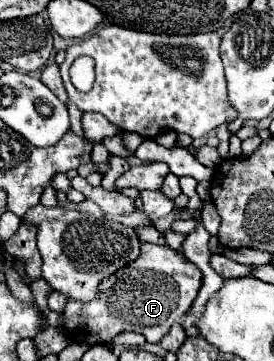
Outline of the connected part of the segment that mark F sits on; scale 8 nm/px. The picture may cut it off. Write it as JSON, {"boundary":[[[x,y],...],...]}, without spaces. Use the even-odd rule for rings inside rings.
{"boundary":[[[143,244],[141,254],[135,262],[127,264],[125,268],[101,282],[99,294],[93,302],[83,304],[69,300],[63,316],[69,320],[69,324],[77,322],[79,332],[83,332],[71,334],[79,336],[71,338],[77,342],[105,344],[111,342],[119,332],[139,332],[145,334],[147,342],[159,342],[169,326],[187,314],[201,284],[203,272],[179,250],[159,244]]]}

